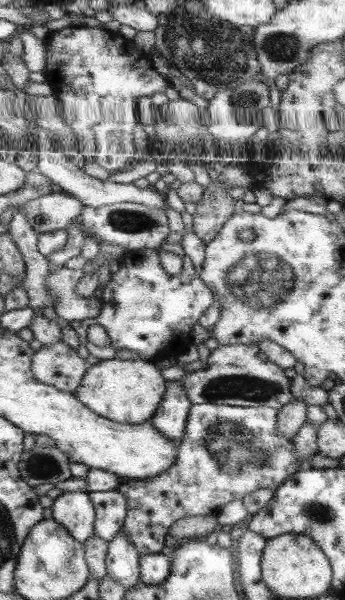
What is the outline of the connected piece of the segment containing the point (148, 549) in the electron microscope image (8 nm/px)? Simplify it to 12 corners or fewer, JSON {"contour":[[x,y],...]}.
{"contour":[[193,405],[174,467],[119,488],[160,554],[178,520],[304,470],[277,408]]}

